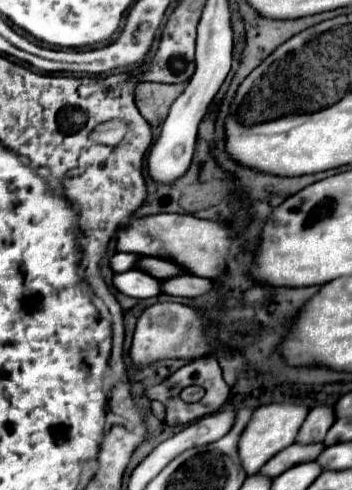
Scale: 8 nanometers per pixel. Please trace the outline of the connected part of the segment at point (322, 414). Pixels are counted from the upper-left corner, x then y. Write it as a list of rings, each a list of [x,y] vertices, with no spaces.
[[[317,406],[311,408],[295,442],[299,444],[311,444],[311,442],[323,442],[327,430],[335,422],[335,412],[329,406]]]

